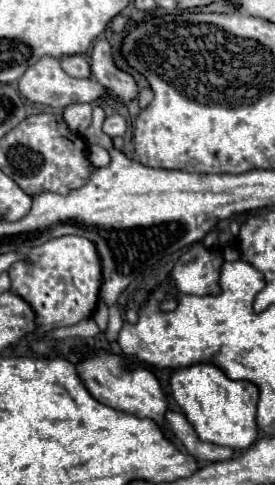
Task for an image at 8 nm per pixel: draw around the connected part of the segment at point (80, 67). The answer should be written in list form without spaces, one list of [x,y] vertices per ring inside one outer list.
[[[70,55],[70,57],[60,57],[60,65],[62,69],[70,75],[70,77],[90,77],[90,65],[82,55]]]

